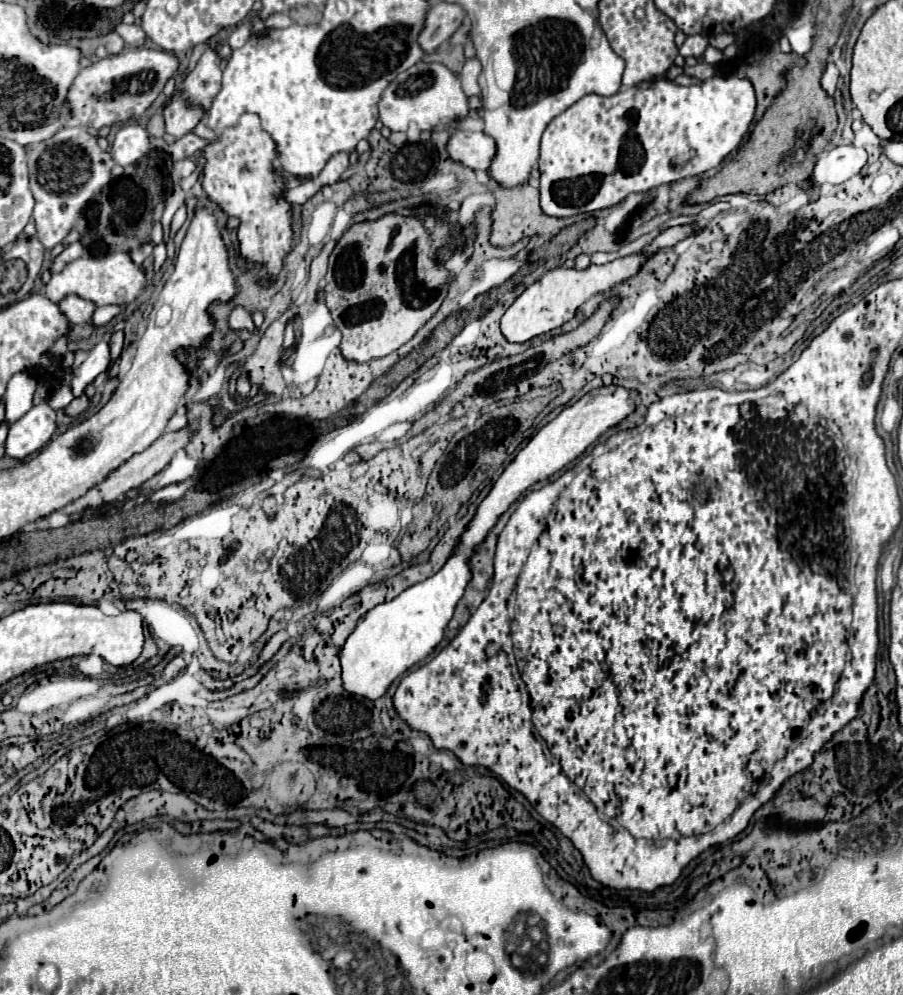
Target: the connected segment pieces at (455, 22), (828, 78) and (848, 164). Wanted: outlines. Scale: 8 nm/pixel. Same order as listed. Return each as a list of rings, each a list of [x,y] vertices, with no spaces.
[[[437,1],[427,15],[427,25],[419,35],[419,45],[423,45],[425,53],[435,51],[441,43],[445,43],[463,23],[465,11],[459,3]]]
[[[827,63],[825,71],[823,71],[823,77],[821,77],[821,87],[833,95],[835,91],[835,85],[837,85],[837,79],[839,79],[839,69],[835,67],[835,63]]]
[[[839,145],[831,151],[823,151],[817,155],[809,181],[817,187],[829,183],[839,185],[861,171],[867,161],[865,149],[857,149],[853,145]]]

